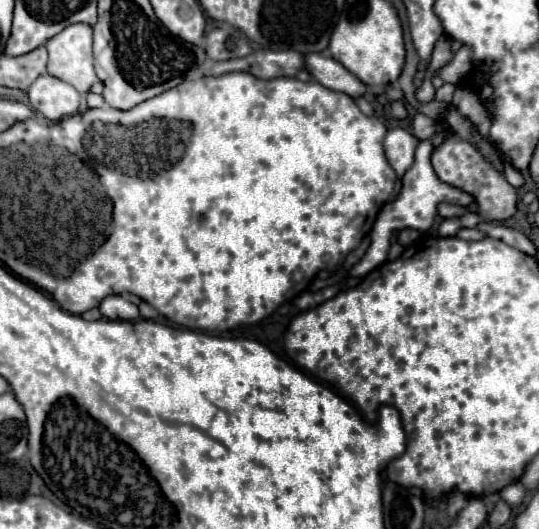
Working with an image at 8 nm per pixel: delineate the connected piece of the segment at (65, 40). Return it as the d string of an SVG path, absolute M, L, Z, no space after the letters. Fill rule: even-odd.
M72 24L46 42L48 74L72 84L80 94L98 80L92 66L92 26Z

